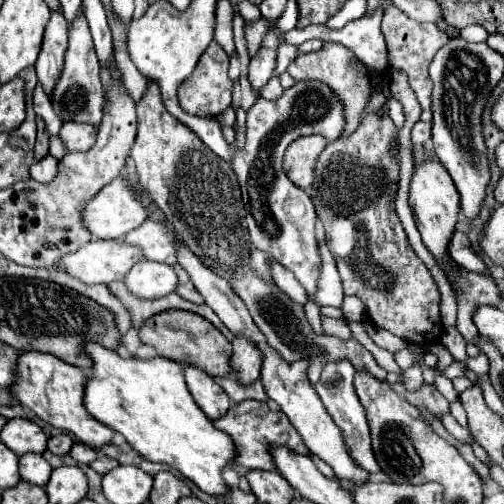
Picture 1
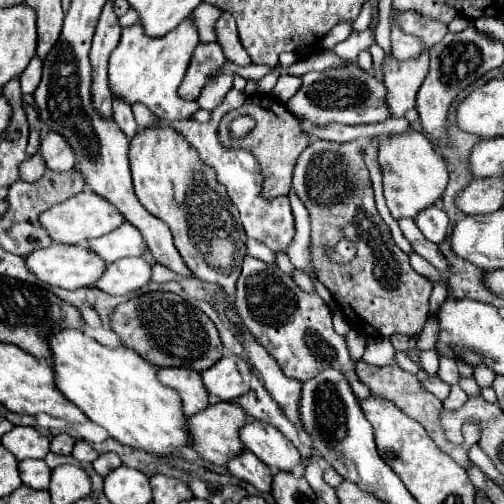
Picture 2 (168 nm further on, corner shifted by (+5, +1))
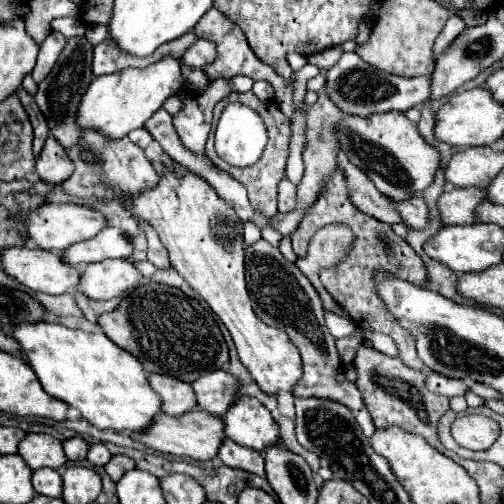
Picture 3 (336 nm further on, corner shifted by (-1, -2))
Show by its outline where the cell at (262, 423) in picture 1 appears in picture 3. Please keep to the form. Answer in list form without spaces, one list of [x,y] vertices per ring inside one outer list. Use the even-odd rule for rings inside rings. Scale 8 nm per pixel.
[[[200,409],[188,411],[184,415],[178,417],[170,417],[166,413],[160,413],[154,421],[152,427],[148,427],[148,431],[140,431],[140,433],[130,433],[132,439],[144,443],[146,447],[160,451],[164,455],[178,455],[178,457],[190,457],[194,461],[210,461],[216,457],[222,439],[224,439],[224,423],[220,417],[208,415]]]

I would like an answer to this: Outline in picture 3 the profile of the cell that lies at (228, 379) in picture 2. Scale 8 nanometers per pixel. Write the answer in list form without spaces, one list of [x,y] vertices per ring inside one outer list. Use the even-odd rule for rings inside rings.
[[[220,369],[196,379],[192,383],[192,389],[196,393],[196,403],[202,411],[222,417],[236,399],[238,383],[230,373]]]

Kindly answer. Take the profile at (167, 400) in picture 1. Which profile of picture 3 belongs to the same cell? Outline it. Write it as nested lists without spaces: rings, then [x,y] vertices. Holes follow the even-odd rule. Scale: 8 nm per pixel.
[[[46,321],[4,325],[2,331],[20,343],[22,359],[34,369],[44,391],[76,407],[82,413],[82,417],[90,421],[94,427],[138,433],[150,425],[152,417],[160,413],[160,397],[148,385],[142,363],[136,361],[136,357],[132,357],[124,349],[120,349],[118,345],[114,345],[104,333],[84,333],[80,329],[70,329],[62,323],[46,323]]]

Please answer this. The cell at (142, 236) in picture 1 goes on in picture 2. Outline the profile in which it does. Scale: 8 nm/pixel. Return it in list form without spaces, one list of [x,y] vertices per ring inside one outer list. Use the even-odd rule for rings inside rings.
[[[124,222],[120,228],[116,228],[114,232],[106,236],[90,240],[88,248],[94,250],[106,262],[114,262],[120,258],[132,258],[132,256],[144,256],[144,252],[148,250],[146,240],[142,240],[138,228],[130,226],[128,222]]]

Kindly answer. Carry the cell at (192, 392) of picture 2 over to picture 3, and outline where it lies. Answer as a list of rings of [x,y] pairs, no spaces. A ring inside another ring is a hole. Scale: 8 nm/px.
[[[148,375],[148,383],[160,395],[164,413],[182,415],[196,407],[196,397],[188,383],[172,379],[170,375]]]

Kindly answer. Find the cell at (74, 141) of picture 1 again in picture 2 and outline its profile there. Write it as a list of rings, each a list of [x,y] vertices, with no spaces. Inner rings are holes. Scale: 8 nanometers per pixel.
[[[48,132],[42,138],[40,144],[40,154],[46,160],[46,166],[52,170],[70,170],[74,168],[74,150],[70,148],[70,144],[66,144],[66,138],[58,132]]]

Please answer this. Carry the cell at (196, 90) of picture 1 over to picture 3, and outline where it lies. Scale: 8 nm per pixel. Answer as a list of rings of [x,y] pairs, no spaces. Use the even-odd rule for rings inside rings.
[[[196,39],[182,55],[182,63],[188,67],[196,67],[202,69],[204,65],[212,63],[212,59],[216,57],[216,47],[212,43],[208,43],[206,39]]]

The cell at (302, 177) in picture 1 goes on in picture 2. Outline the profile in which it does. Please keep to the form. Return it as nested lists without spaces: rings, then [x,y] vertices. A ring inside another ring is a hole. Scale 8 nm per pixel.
[[[272,94],[248,96],[246,104],[242,104],[240,108],[228,112],[219,124],[218,137],[222,144],[228,148],[240,145],[242,148],[250,150],[254,156],[258,156],[258,162],[260,162],[262,172],[266,176],[266,180],[264,180],[264,196],[274,198],[274,196],[288,196],[290,186],[292,186],[294,164],[296,164],[298,156],[302,154],[302,150],[310,144],[310,138],[302,136],[302,128],[298,128],[298,118],[294,118],[290,112],[286,112],[282,102],[270,100],[268,96],[272,96]],[[238,116],[252,116],[256,120],[256,128],[250,130],[246,138],[236,142],[230,138],[229,124]]]

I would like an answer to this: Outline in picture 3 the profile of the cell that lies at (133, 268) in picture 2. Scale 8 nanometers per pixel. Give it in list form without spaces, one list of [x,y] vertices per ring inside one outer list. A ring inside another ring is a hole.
[[[126,259],[92,263],[82,269],[78,291],[94,301],[108,301],[132,289],[142,275]]]

